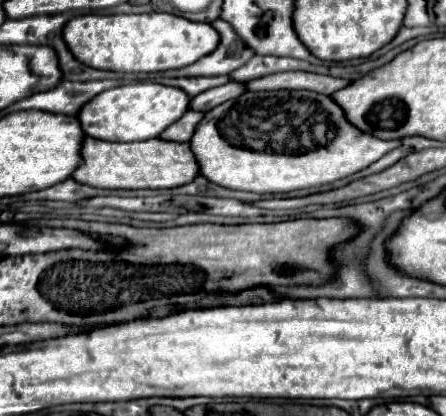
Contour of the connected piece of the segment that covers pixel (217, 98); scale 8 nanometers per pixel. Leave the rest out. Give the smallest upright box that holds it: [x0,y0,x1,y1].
[192,80,246,112]

